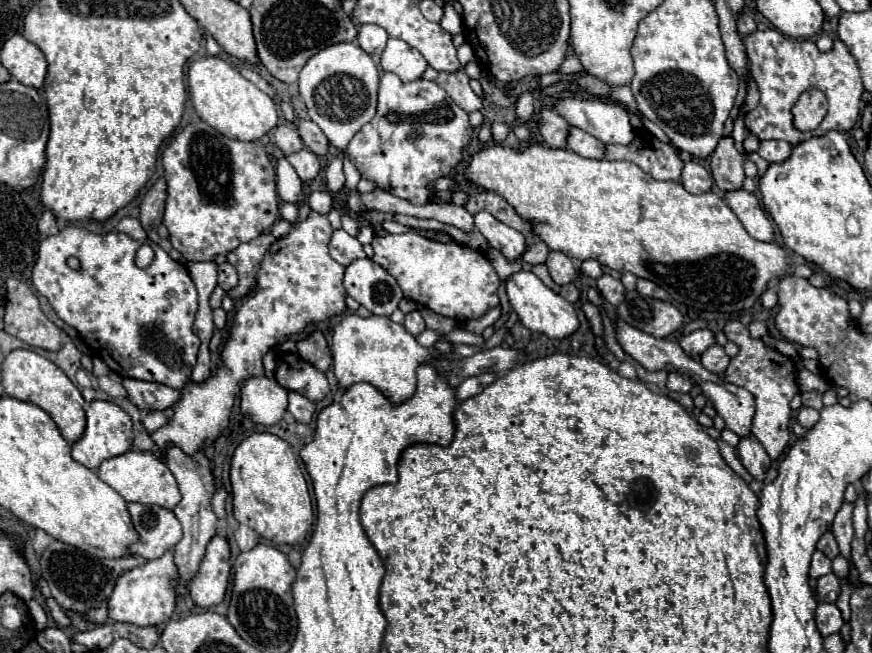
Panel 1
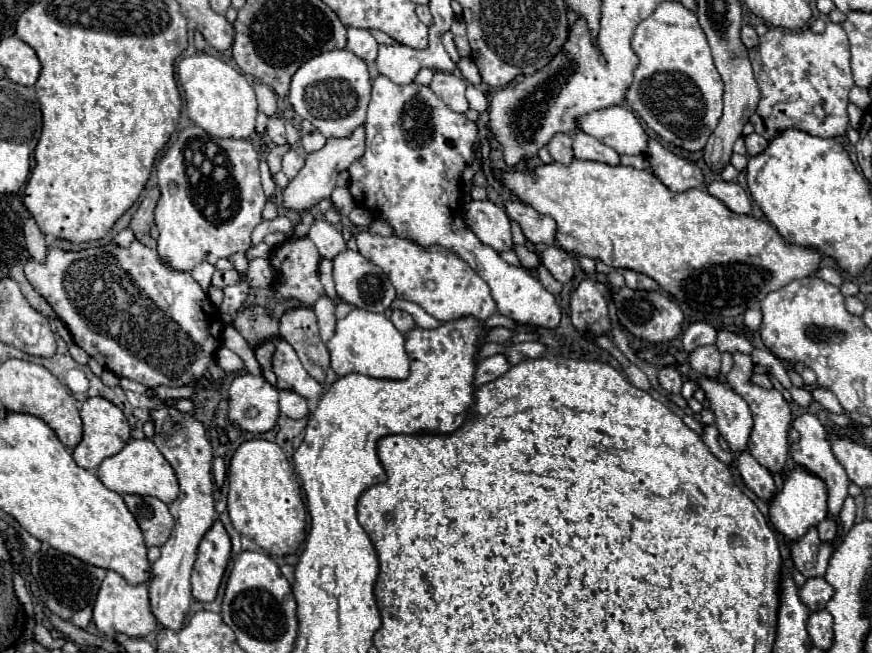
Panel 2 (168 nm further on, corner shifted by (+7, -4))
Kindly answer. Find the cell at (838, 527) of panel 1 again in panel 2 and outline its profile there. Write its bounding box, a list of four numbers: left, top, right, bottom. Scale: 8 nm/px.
[789,415,849,519]

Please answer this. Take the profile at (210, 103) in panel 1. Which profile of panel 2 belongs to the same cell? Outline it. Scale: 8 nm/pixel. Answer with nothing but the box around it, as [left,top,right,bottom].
[177,53,255,139]

